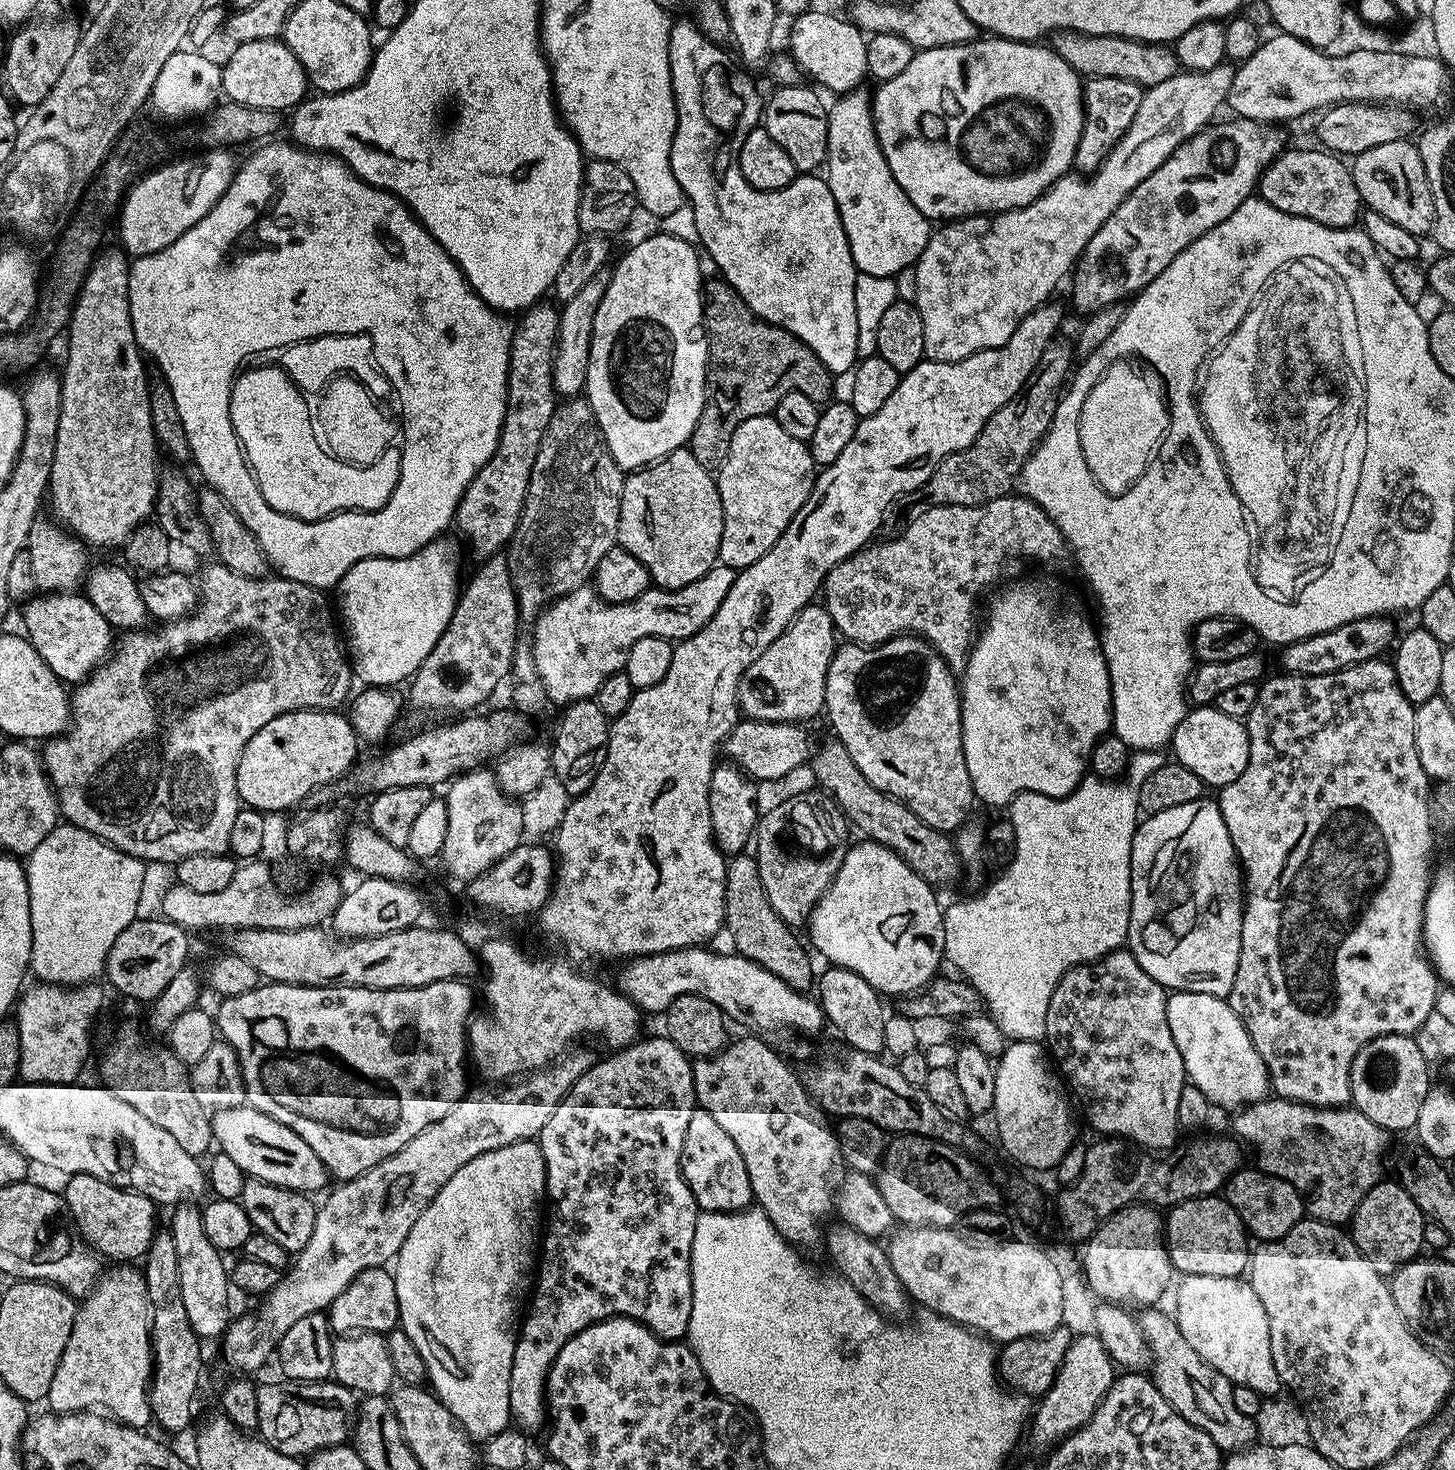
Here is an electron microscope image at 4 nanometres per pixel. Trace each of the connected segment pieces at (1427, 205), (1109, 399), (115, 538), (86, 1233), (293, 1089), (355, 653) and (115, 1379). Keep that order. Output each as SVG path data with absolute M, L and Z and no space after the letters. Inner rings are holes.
M1411 139L1398 142L1385 142L1383 146L1374 146L1374 150L1366 150L1360 156L1351 161L1354 186L1358 186L1358 194L1361 201L1371 211L1382 214L1382 218L1390 218L1402 230L1410 230L1418 238L1427 237L1432 230L1432 224L1436 221L1434 214L1434 202L1430 194L1430 182L1426 178L1426 166L1422 166L1419 147Z
M1127 361L1112 364L1091 388L1079 415L1079 442L1086 464L1096 484L1112 496L1120 496L1136 484L1159 448L1171 420L1165 395L1158 388L1151 388L1147 380L1130 365Z
M101 251L96 259L92 261L92 265L88 268L88 273L84 275L84 285L80 288L80 294L76 298L76 303L72 305L72 319L69 320L66 329L66 337L68 336L68 361L64 364L64 372L60 376L60 389L62 390L62 414L58 414L58 442L54 442L54 466L50 470L50 482L48 483L48 494L46 497L47 503L52 503L51 515L54 517L57 524L68 529L73 536L80 537L85 545L96 548L116 548L119 549L124 544L125 540L140 524L145 523L153 515L156 507L156 477L158 475L158 463L156 464L156 452L158 456L158 445L156 442L156 435L154 434L154 426L150 422L150 394L148 393L148 378L150 375L149 369L144 369L145 357L142 355L139 346L136 345L134 338L134 326L130 322L130 306L128 305L128 269L130 267L130 260L123 251L104 252Z
M90 1174L68 1176L65 1181L64 1188L62 1187L64 1204L68 1208L68 1216L80 1239L105 1261L143 1261L150 1250L150 1242L156 1237L158 1231L158 1225L156 1225L157 1205L153 1204L150 1198L146 1198L140 1192L131 1192L128 1188L119 1188L110 1182L102 1182L102 1178L94 1178Z
M460 978L430 982L426 986L418 986L417 988L359 988L358 986L346 986L345 984L338 984L327 988L311 988L308 984L273 984L271 982L264 982L246 994L223 997L219 1001L220 1009L215 1009L214 1019L219 1039L225 1040L229 1044L232 1048L232 1053L238 1058L240 1063L242 1082L244 1083L244 1099L247 1107L257 1108L262 1114L270 1114L270 1118L282 1122L282 1126L290 1126L290 1130L294 1130L294 1134L298 1134L298 1138L302 1138L302 1142L306 1142L306 1146L310 1146L310 1150L314 1150L314 1154L318 1154L318 1158L322 1158L322 1162L328 1168L329 1173L337 1181L343 1182L345 1180L353 1180L355 1176L361 1176L378 1162L390 1158L390 1154L402 1150L402 1146L406 1146L406 1142L410 1142L410 1138L414 1138L414 1134L418 1134L426 1126L438 1122L438 1118L442 1118L442 1114L446 1114L446 1110L450 1110L450 1106L457 1104L466 1095L466 1088L464 1088L464 1064L466 1068L466 1061L470 1056L468 1051L468 1025L473 1019L474 1011L472 1012L472 992L464 984L467 983Z
M448 538L434 539L422 550L402 558L379 556L354 562L336 585L334 595L340 603L338 620L350 649L350 667L365 685L369 680L392 680L396 686L411 681L450 624L462 591L462 576L460 580L460 548L454 541L444 539Z
M112 1266L103 1273L96 1285L93 1286L91 1294L79 1301L74 1318L74 1330L70 1330L70 1339L66 1341L66 1350L62 1350L62 1358L58 1362L58 1370L54 1370L54 1382L50 1382L50 1390L46 1397L51 1411L56 1414L65 1412L87 1412L92 1409L103 1410L109 1417L115 1418L122 1424L129 1424L132 1428L147 1429L153 1423L154 1417L152 1407L148 1401L148 1389L152 1383L152 1307L146 1290L144 1273L136 1266Z

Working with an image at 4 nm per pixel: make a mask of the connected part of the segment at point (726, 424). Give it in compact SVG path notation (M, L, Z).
M722 278L703 281L704 330L708 338L708 383L704 409L694 426L687 449L709 470L719 470L730 454L734 430L749 418L775 413L778 402L791 392L806 394L823 405L832 392L834 377L794 334L758 318Z

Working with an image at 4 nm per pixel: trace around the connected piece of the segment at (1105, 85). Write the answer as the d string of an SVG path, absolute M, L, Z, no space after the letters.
M1094 76L1084 84L1084 125L1074 154L1077 173L1091 174L1101 168L1113 146L1123 138L1126 130L1130 130L1134 114L1138 114L1138 106L1142 106L1144 93L1145 89L1134 82L1126 82L1126 78Z

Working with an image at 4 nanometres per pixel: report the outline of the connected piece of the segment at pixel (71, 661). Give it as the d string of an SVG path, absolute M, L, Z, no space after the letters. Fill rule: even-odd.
M81 593L38 594L31 597L23 608L25 635L52 672L66 684L77 684L87 679L113 649L112 625Z

